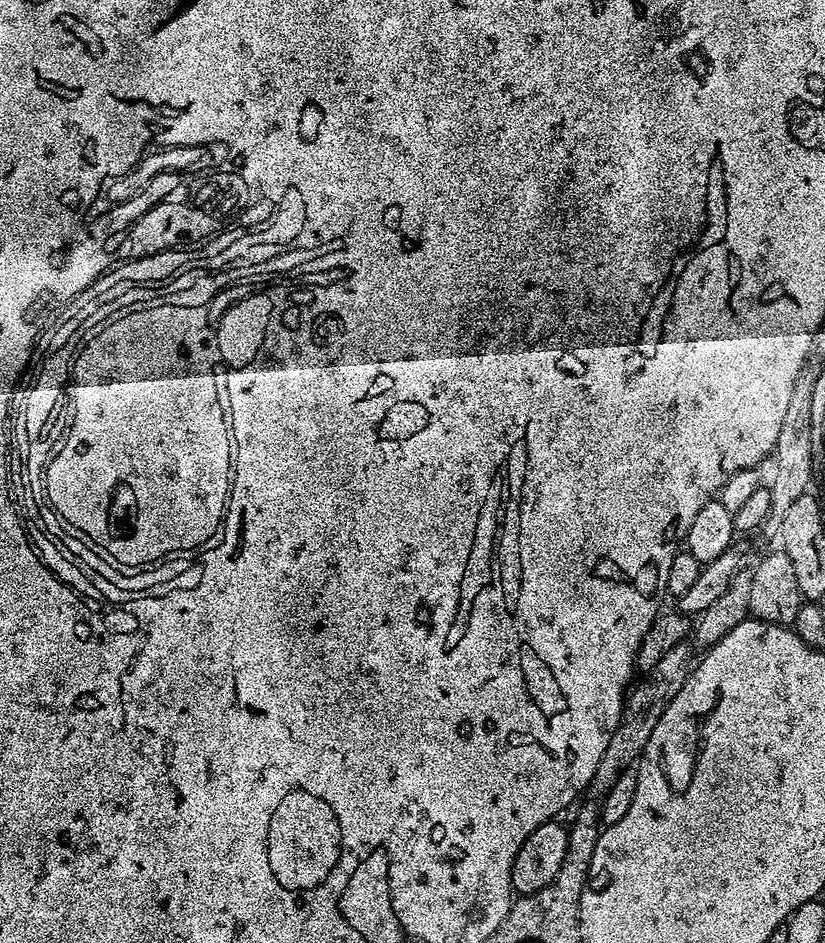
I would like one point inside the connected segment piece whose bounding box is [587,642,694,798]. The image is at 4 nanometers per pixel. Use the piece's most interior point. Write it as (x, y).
(642, 707)

